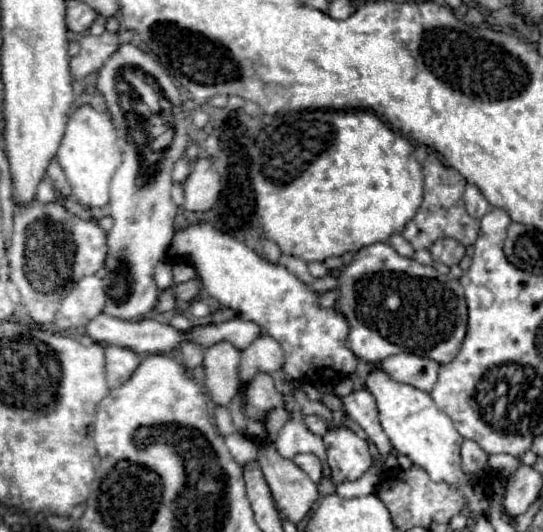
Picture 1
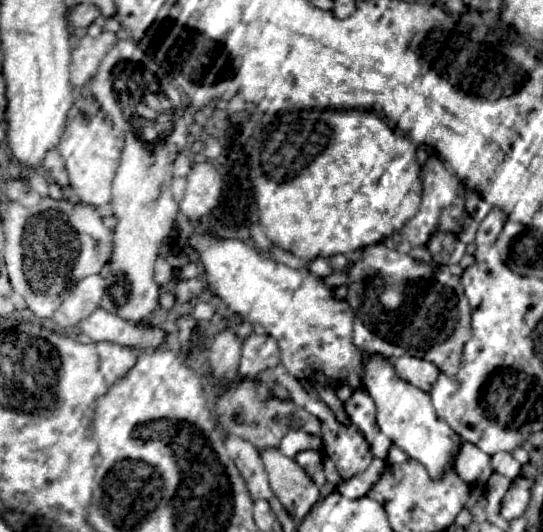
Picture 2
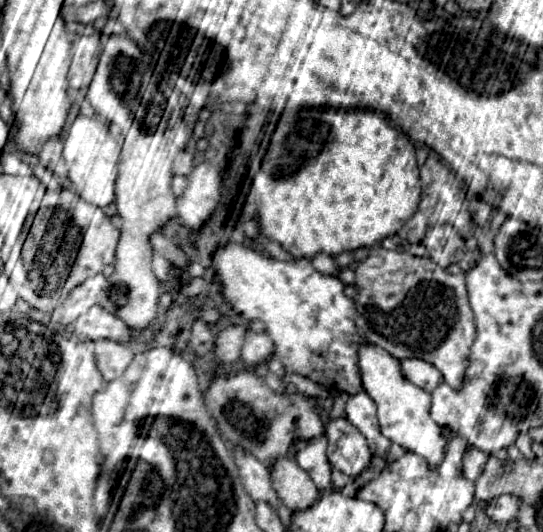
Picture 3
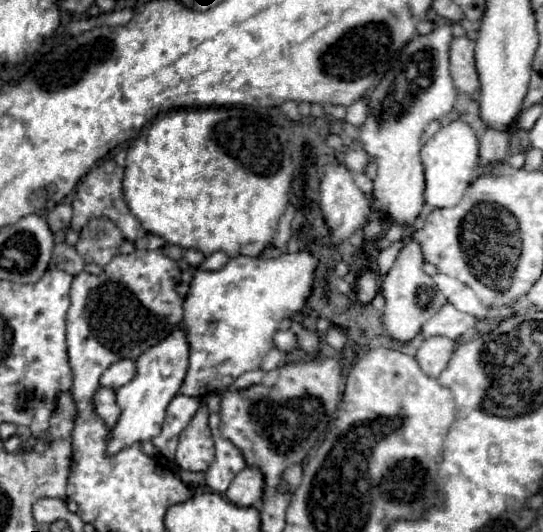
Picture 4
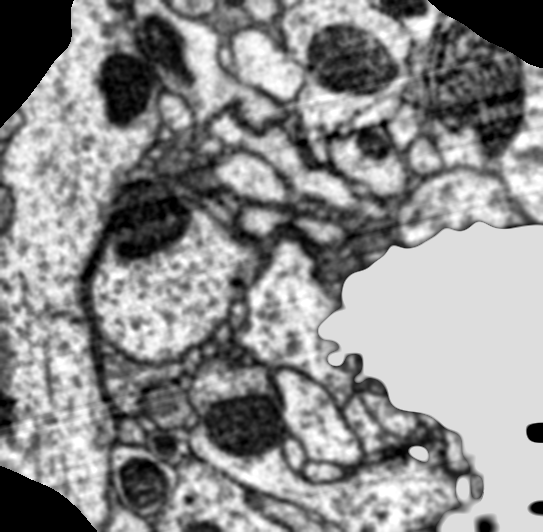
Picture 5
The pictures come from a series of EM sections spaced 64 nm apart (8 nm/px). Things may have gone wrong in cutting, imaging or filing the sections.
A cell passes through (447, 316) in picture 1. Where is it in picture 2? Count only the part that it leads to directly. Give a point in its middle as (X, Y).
(401, 307)

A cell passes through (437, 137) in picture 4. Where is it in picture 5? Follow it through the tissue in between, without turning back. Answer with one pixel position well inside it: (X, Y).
(260, 63)

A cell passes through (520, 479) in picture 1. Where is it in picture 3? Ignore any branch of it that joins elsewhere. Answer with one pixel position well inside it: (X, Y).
(505, 509)

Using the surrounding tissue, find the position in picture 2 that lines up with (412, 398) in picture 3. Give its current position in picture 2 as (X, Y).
(412, 398)

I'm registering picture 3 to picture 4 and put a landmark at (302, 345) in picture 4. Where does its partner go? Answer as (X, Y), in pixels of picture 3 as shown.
(240, 345)

